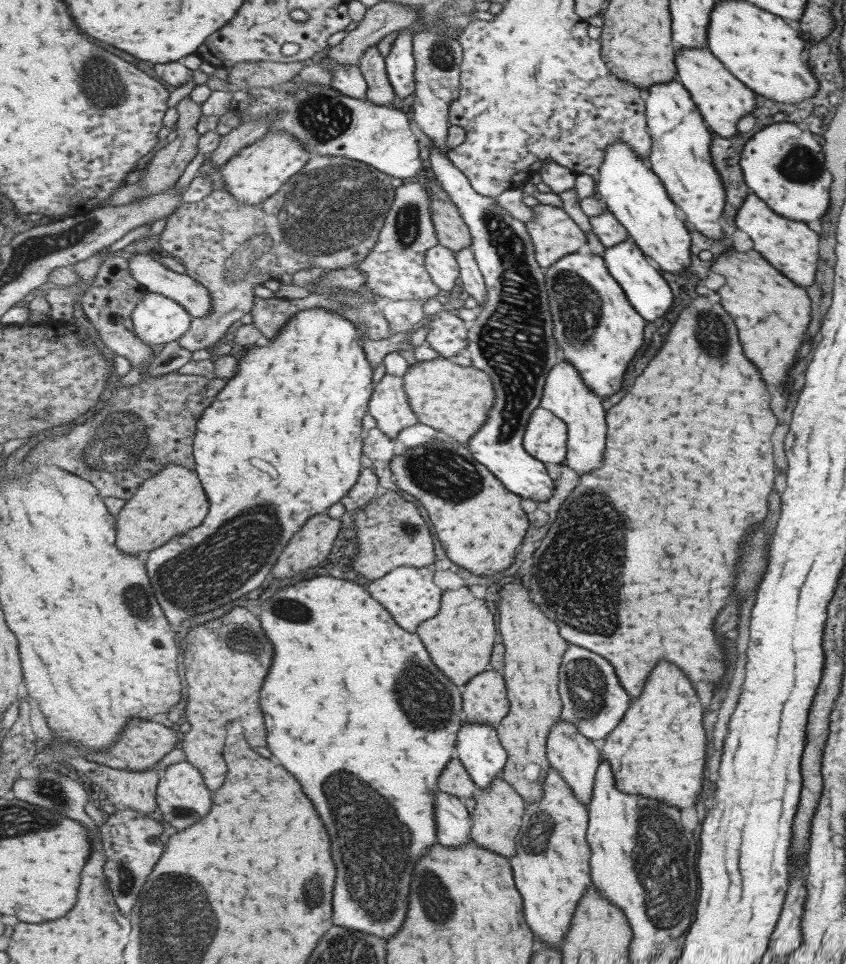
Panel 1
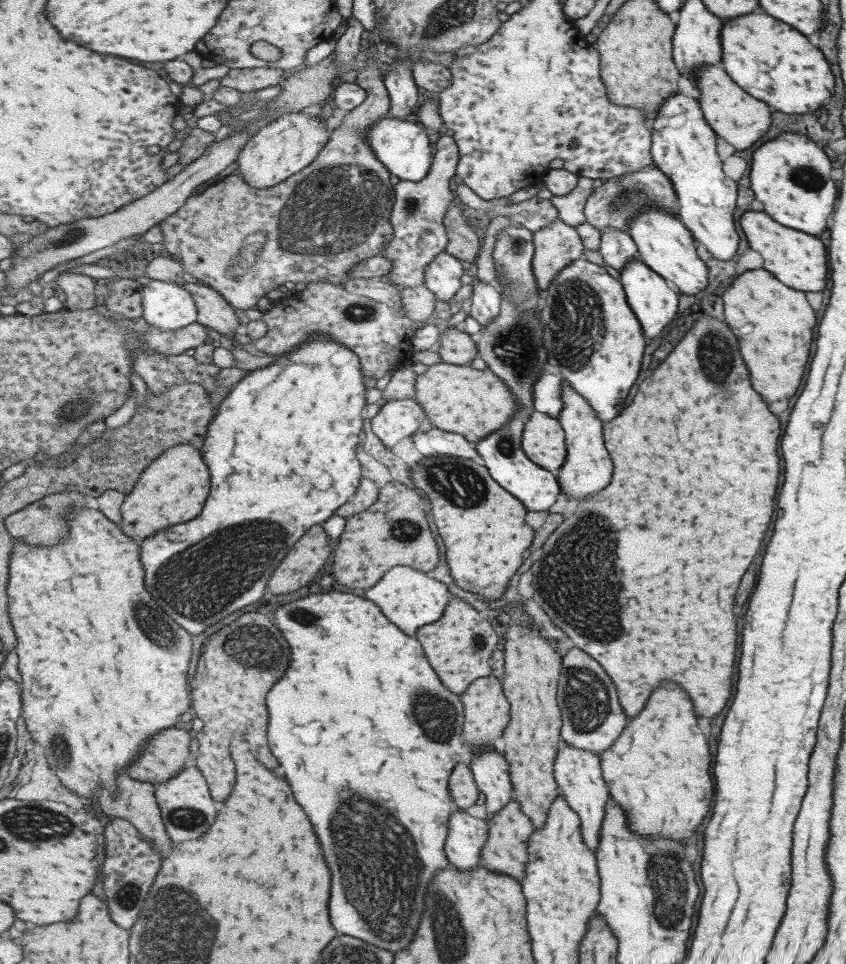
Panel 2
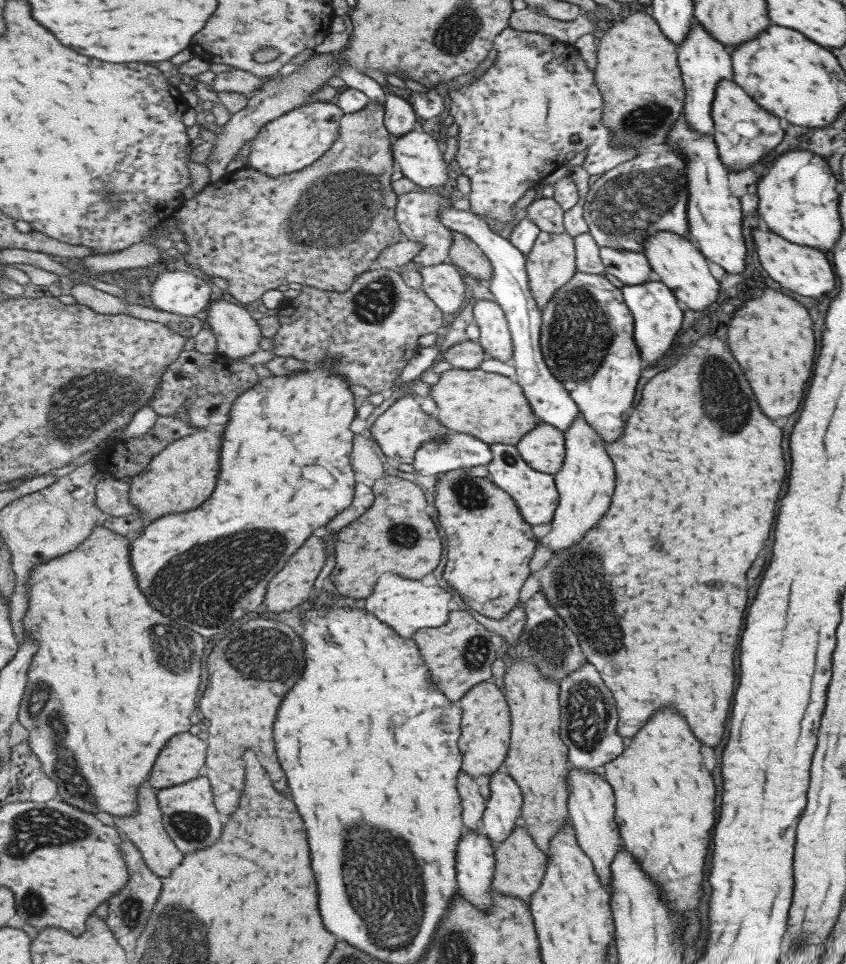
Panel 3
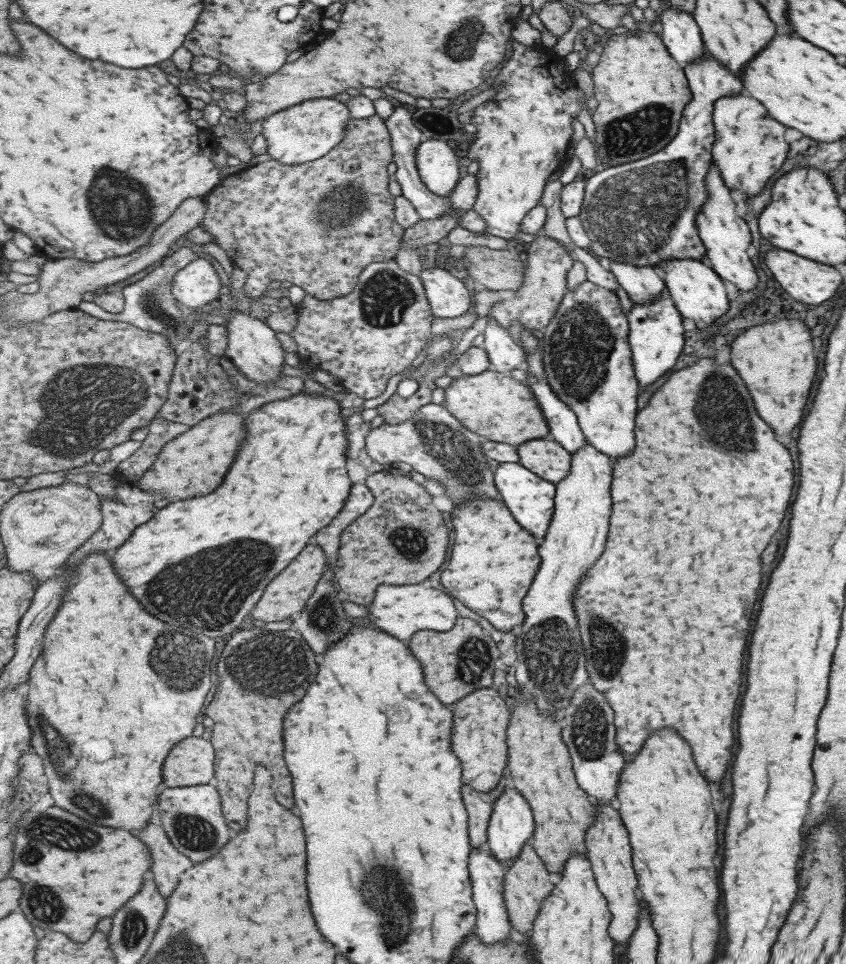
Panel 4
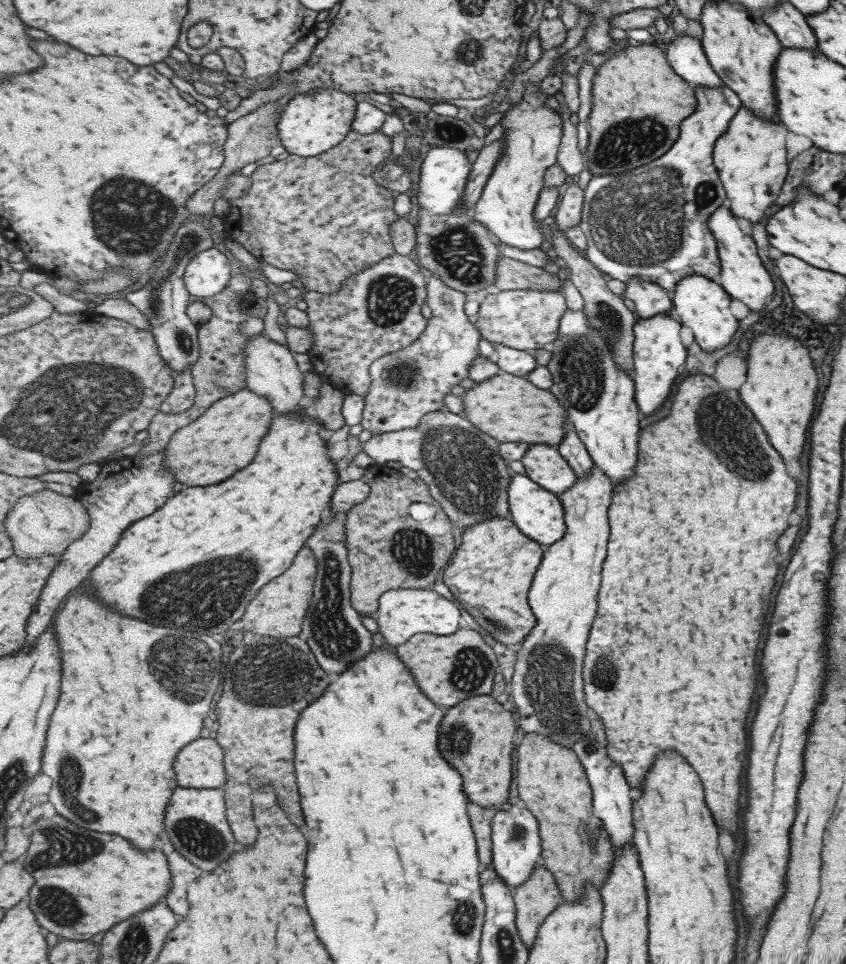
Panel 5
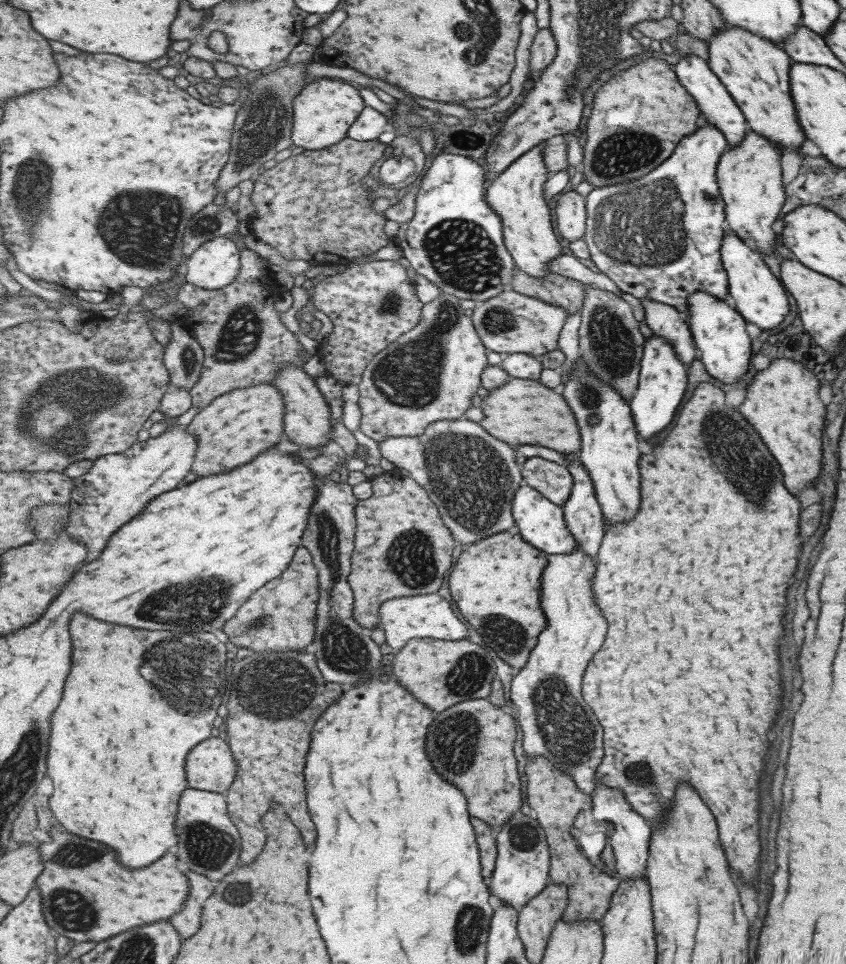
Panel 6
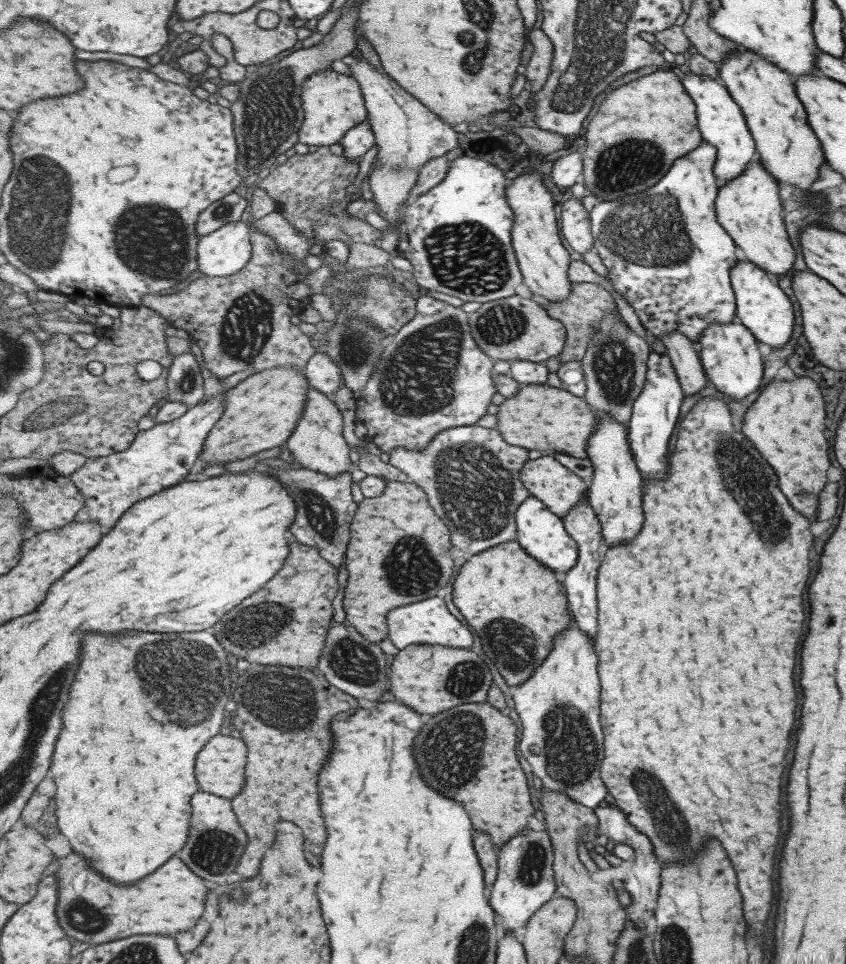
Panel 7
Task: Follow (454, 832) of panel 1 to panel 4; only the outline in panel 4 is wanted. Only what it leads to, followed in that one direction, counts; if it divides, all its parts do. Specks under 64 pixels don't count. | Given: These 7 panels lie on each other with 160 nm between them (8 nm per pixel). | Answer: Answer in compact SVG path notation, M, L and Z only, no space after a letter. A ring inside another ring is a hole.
M486 847L481 849L473 848L470 854L470 877L474 885L474 903L478 908L476 933L483 940L483 944L487 944L487 946L503 944L503 941L506 941L505 938L507 938L509 930L511 930L511 926L509 926L510 920L507 920L508 912L503 897L505 890L503 872L505 870L499 866L499 862Z

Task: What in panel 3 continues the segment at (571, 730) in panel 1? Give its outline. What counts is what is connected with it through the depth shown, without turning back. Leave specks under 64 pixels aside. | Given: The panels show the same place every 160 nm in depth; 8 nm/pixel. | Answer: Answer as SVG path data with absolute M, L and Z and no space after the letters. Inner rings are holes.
M569 766L566 787L567 813L569 822L574 826L576 843L592 862L600 885L610 896L610 864L621 847L619 831L614 821L614 794L611 785L603 779L600 771L579 771Z

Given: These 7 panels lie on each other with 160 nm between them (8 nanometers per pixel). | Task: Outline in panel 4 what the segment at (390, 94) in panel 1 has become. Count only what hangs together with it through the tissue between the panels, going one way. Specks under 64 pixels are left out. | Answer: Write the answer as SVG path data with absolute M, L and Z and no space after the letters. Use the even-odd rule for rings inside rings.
M377 113L371 118L361 120L352 118L346 138L322 159L293 165L271 159L225 177L221 184L207 195L207 214L200 226L208 230L213 242L224 250L234 269L244 271L248 275L243 289L250 297L260 299L260 296L265 294L267 286L273 280L289 281L295 286L301 287L306 293L319 297L319 300L331 300L347 296L358 286L362 272L366 271L371 264L395 260L406 235L406 229L399 225L396 220L396 197L389 192L389 170L387 168L391 162L394 162L394 147L386 120Z

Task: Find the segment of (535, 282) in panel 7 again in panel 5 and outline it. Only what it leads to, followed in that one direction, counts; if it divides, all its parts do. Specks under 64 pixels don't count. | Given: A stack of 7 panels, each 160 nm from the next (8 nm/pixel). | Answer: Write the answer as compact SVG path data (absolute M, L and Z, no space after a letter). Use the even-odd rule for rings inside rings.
M527 83L519 102L509 102L504 106L503 116L498 122L503 128L500 140L505 140L505 151L496 164L494 174L487 181L479 203L474 207L475 220L483 222L483 225L491 230L491 234L503 244L521 250L537 249L543 242L543 236L535 222L535 208L538 196L545 185L546 171L556 163L557 145L562 137L563 120L557 112L545 107L547 98L548 95L541 93L538 86Z

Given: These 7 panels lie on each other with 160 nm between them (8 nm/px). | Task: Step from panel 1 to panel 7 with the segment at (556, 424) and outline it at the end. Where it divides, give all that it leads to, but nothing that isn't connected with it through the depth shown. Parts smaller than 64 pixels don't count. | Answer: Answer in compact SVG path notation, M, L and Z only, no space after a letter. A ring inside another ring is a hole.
M550 454L527 459L521 472L522 484L559 518L586 496L587 484L574 472L559 464Z

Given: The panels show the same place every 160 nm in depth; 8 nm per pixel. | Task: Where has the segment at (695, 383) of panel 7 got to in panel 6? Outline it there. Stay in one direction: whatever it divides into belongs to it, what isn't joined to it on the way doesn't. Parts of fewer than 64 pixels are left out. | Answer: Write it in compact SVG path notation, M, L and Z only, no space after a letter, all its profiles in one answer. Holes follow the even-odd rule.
M641 299L640 303L649 330L653 335L669 340L678 359L688 368L695 358L695 350L689 344L692 336L685 316L670 304L655 302L653 299Z

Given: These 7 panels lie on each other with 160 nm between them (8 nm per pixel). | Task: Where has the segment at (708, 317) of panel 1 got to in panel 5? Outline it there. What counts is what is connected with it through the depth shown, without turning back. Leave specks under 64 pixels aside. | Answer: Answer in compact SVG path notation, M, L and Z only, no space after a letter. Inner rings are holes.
M704 374L686 376L675 386L671 394L669 412L661 420L647 424L639 430L639 452L635 464L635 476L627 480L627 484L619 484L619 488L612 487L611 500L608 506L609 536L601 570L600 584L597 593L597 610L595 620L591 622L585 643L585 656L582 664L583 692L585 702L595 714L601 718L605 726L606 755L621 767L622 773L630 786L632 793L642 791L641 780L649 770L655 754L661 750L675 750L679 752L689 766L697 772L703 792L705 804L711 810L713 818L721 828L729 832L737 830L737 814L739 814L739 780L745 766L747 756L747 742L745 742L745 720L749 710L753 708L755 686L757 686L757 672L755 672L755 656L757 646L761 640L765 616L769 614L767 602L771 602L771 588L777 574L777 564L773 558L777 556L775 540L787 528L787 516L795 506L795 482L789 478L779 454L769 446L761 426L755 422L751 412L741 404L737 390L723 390L717 386L713 377ZM713 448L719 450L721 456L713 456ZM731 452L731 454L729 454ZM737 480L745 488L737 488ZM695 560L695 562L693 562ZM685 576L685 578L683 578ZM699 590L717 590L717 592L747 592L747 594L691 594ZM681 606L681 608L677 608ZM677 624L677 626L675 626ZM707 624L725 624L725 626L707 626Z

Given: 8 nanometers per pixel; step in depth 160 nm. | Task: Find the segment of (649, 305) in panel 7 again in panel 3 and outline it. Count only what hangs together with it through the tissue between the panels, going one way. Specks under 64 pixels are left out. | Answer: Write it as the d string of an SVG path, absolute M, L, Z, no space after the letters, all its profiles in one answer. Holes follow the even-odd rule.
M693 20L686 37L676 46L676 63L684 86L682 114L692 131L700 135L711 135L713 121L710 117L710 104L717 83L732 80L730 53L718 40L715 40L700 24ZM661 143L651 145L647 149L621 164L616 164L598 177L587 189L583 198L583 220L592 239L601 247L611 247L623 252L639 252L643 254L642 242L657 232L671 232L689 239L687 223L687 189L682 154Z

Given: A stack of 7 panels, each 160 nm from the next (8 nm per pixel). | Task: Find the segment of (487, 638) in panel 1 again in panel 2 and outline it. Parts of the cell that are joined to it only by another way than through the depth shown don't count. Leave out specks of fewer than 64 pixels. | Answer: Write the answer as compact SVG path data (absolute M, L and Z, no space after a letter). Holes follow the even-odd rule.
M461 598L451 600L451 604L447 606L447 616L443 616L439 624L421 627L417 636L419 640L423 640L427 658L431 660L431 664L435 664L435 672L439 672L441 681L459 695L465 694L475 680L492 675L494 652L499 650L499 644L503 644L499 632L495 632L493 621L484 612L479 614L469 602Z

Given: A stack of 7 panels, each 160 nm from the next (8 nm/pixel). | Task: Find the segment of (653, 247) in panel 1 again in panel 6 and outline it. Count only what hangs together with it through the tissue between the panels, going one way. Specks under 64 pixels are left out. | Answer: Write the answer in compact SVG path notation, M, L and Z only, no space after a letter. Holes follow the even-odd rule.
M693 291L686 296L688 310L688 328L695 341L695 348L699 350L699 358L707 371L720 383L735 384L747 370L750 362L750 339L745 332L744 318L730 305L727 300L706 293Z

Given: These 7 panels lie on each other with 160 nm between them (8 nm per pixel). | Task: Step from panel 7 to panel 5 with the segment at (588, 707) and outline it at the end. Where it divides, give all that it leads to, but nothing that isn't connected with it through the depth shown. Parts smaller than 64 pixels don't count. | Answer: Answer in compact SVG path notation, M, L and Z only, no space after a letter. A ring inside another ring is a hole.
M599 468L576 478L565 492L558 494L563 509L565 532L557 543L547 547L536 568L527 602L535 617L535 626L521 644L508 684L510 705L519 717L520 730L537 732L555 740L562 748L571 749L581 732L595 718L585 706L582 664L585 643L595 616L595 598L600 584L600 570L605 558L609 536L608 506L612 484Z

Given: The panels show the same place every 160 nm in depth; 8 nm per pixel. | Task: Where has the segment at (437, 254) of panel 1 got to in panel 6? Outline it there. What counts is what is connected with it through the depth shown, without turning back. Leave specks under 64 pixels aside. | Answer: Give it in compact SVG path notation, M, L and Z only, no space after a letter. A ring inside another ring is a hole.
M440 291L436 299L424 305L422 322L418 327L382 350L368 364L359 384L362 410L360 430L377 443L389 437L422 435L431 423L464 418L472 407L471 398L482 386L483 371L490 366L487 362L490 350L483 344L482 336L474 326L473 316L465 314L459 299Z

